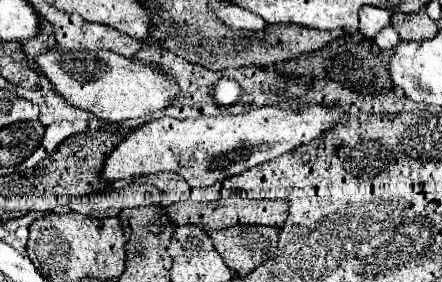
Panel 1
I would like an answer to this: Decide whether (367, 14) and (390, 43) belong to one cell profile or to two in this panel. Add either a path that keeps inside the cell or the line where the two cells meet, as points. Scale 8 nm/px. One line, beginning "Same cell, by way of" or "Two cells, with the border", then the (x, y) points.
Two cells, with the border (374, 40), (380, 34), (380, 31), (383, 31), (386, 27), (391, 26)

